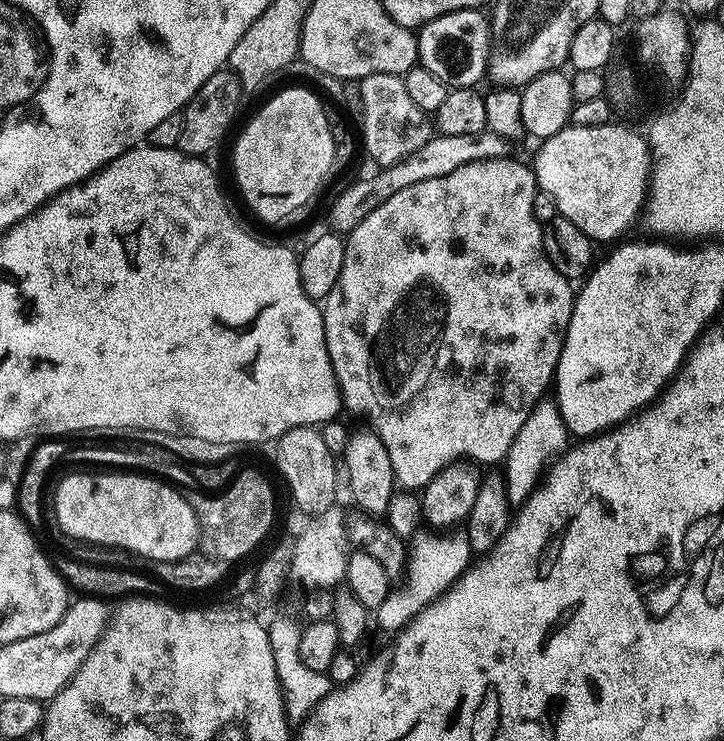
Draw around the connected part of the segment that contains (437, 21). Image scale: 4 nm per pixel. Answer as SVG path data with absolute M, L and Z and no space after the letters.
M463 8L442 14L434 18L429 24L419 29L416 37L418 54L420 55L419 67L430 70L434 78L442 78L442 82L448 85L449 89L454 88L476 88L480 79L485 79L488 70L488 61L492 58L492 26L487 15L475 8Z

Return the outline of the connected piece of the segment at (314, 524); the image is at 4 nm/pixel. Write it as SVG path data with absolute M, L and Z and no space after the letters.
M333 505L330 510L323 511L320 515L308 515L305 512L301 511L300 509L293 509L292 513L289 514L286 520L286 527L285 531L294 538L294 558L292 558L291 564L291 577L294 580L298 580L308 586L308 588L332 588L334 584L340 584L343 581L344 574L345 574L345 562L347 560L347 553L348 553L348 542L346 540L346 516L342 509L340 509L339 505Z

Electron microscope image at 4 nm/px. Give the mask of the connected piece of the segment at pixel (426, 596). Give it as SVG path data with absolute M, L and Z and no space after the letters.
M464 534L452 536L449 540L420 540L411 541L410 551L407 553L406 579L404 588L393 587L389 591L386 602L374 609L374 620L384 628L389 628L392 634L401 628L408 627L408 623L419 614L428 604L433 604L440 595L448 591L465 572L469 571L470 561L474 553L468 545Z

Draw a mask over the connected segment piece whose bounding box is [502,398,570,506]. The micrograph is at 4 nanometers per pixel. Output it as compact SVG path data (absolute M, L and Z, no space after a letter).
M555 399L539 400L530 414L530 418L522 426L522 430L518 432L514 446L510 446L508 457L502 462L503 483L509 505L520 506L524 504L528 497L536 491L549 467L555 464L568 451L569 447L570 433L566 424L562 422L562 414L558 410Z

